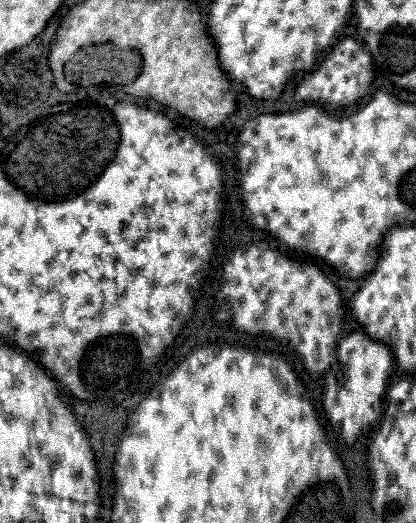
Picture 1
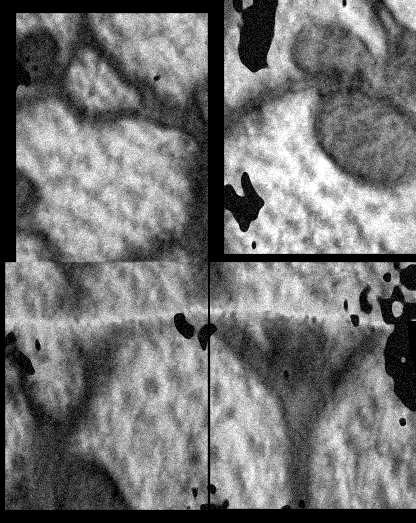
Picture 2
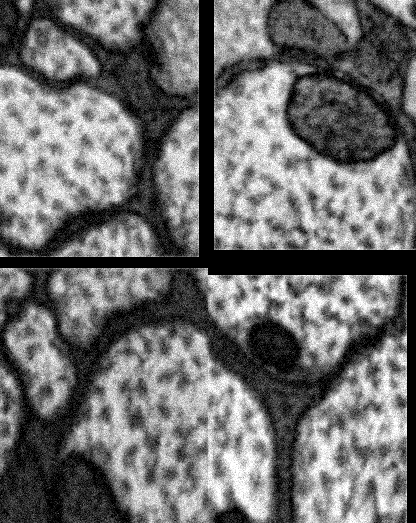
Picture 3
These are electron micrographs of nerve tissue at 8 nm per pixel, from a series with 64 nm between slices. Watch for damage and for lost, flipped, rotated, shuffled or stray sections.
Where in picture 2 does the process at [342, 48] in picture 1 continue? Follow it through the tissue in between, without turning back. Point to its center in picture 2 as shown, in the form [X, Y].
[95, 87]

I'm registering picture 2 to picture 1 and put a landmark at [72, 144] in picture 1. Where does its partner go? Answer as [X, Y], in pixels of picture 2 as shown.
[366, 136]

